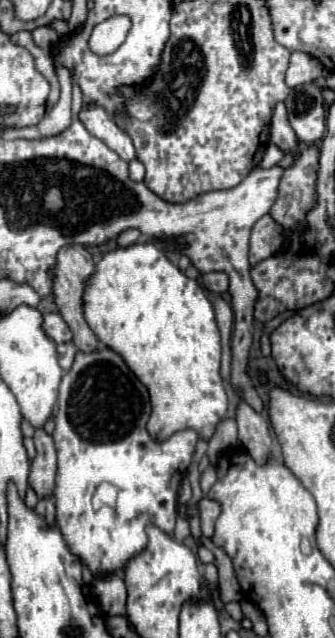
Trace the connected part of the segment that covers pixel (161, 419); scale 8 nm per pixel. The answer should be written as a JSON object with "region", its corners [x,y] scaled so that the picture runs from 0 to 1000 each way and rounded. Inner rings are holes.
{"region":[[[406,379],[394,386],[376,386],[376,389],[340,389],[328,395],[316,395],[304,401],[304,408],[287,414],[281,420],[281,429],[257,439],[257,448],[251,448],[251,461],[245,461],[245,483],[251,483],[251,498],[263,505],[263,511],[275,514],[275,520],[293,527],[293,533],[334,545],[340,552],[352,552],[370,567],[382,571],[382,577],[394,577],[394,583],[406,586],[406,592],[442,608],[448,614],[448,630],[454,630],[454,652],[442,658],[442,677],[460,690],[496,690],[501,683],[513,683],[525,674],[549,674],[549,671],[579,671],[591,674],[591,680],[603,687],[627,687],[639,680],[639,671],[651,665],[651,658],[675,649],[675,639],[681,639],[681,624],[675,624],[675,614],[669,614],[669,602],[663,602],[663,592],[657,592],[657,520],[651,520],[651,511],[645,511],[645,498],[639,498],[639,483],[627,476],[627,470],[615,467],[609,455],[597,451],[597,445],[585,439],[567,439],[561,433],[549,433],[549,426],[513,414],[513,408],[496,401],[496,395],[466,386],[460,379]]]}

